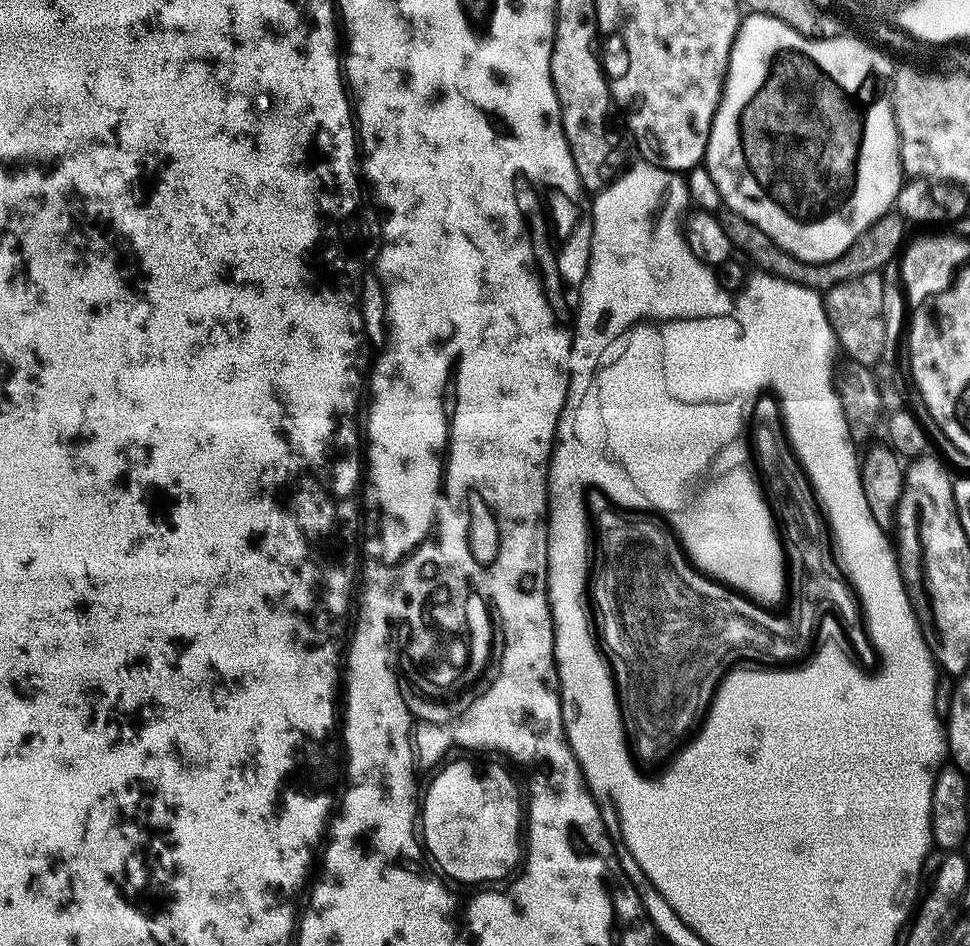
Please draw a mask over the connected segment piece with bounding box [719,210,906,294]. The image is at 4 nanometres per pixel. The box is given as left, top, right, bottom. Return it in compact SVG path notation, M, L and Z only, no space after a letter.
M724 210L719 213L719 217L722 222L722 230L726 230L726 238L730 238L733 249L741 257L749 256L757 264L755 267L759 271L770 274L774 278L782 278L807 288L813 288L815 292L821 294L827 294L834 286L852 277L865 276L867 272L884 270L884 267L892 259L892 263L897 259L898 253L905 243L905 221L899 215L889 214L872 223L837 260L828 260L825 264L808 264L805 260L794 258L794 254L782 250L782 246L778 246L778 242L774 242L774 238L770 238L770 234L762 234L762 230L758 230L758 226L754 226L754 222L746 222L746 218L742 218L737 212Z

